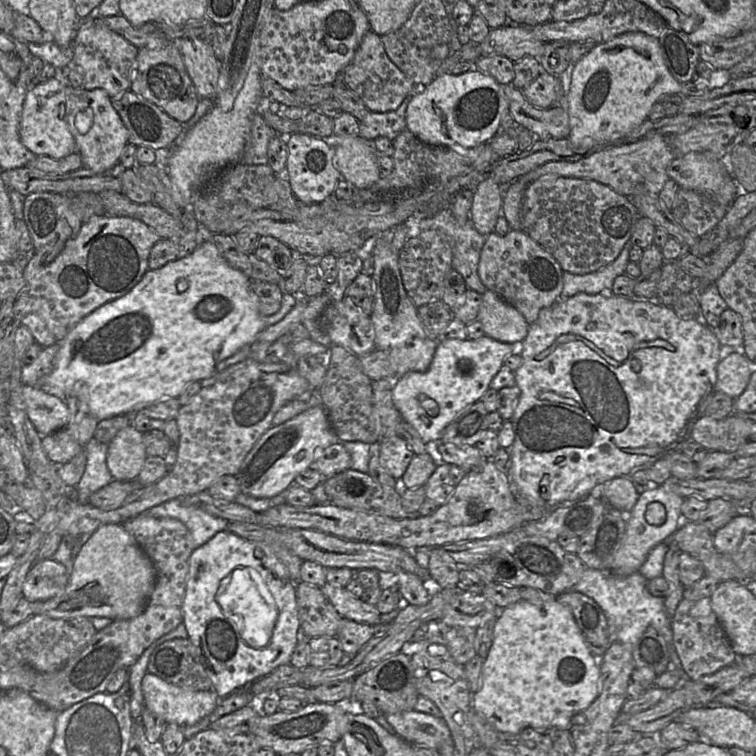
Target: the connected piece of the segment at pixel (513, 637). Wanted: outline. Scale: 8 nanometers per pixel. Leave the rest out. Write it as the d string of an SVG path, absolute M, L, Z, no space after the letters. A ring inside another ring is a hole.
M554 597L540 604L520 600L504 608L499 618L496 620L493 629L492 644L481 668L478 691L472 694L471 707L476 712L483 715L498 731L504 733L516 734L525 728L550 731L564 730L568 727L571 718L586 710L598 696L601 672L600 663L601 658L593 657L587 649L573 614L568 607L558 603Z

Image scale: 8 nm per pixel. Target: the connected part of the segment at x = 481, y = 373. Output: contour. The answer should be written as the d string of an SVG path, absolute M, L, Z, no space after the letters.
M486 335L471 340L452 339L438 342L426 372L409 372L393 381L392 400L424 443L441 441L445 428L468 406L480 401L504 364L504 359L518 353L513 344Z

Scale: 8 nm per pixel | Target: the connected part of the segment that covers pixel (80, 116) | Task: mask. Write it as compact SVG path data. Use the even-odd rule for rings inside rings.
M75 89L67 100L69 131L74 136L83 166L95 173L104 173L119 164L128 131L113 107L113 99L104 89Z

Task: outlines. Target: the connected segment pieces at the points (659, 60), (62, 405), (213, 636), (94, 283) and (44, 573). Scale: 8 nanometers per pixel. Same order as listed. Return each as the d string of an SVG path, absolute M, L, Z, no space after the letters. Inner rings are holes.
M626 32L610 39L606 43L597 43L587 55L585 55L580 61L575 64L572 73L567 107L567 111L569 114L570 133L567 139L571 142L573 146L577 148L577 152L579 154L582 154L584 155L584 157L586 157L592 154L587 152L589 152L595 146L604 145L605 143L609 142L619 141L620 139L626 137L627 134L629 134L632 130L634 130L636 127L638 127L645 120L648 119L649 113L653 105L658 102L658 99L661 96L681 94L682 87L683 84L681 84L674 78L674 76L670 73L664 62L659 39L649 36L643 32Z
M24 384L22 396L29 419L41 436L66 429L70 412L64 400L44 392L39 386Z
M225 530L218 532L204 545L194 549L189 559L189 572L182 604L183 623L188 632L188 638L197 648L199 657L203 660L203 665L207 669L213 690L219 698L225 698L236 689L271 673L278 666L290 663L292 653L298 645L298 632L300 629L296 591L296 582L290 578L286 566L273 550L263 542L247 540Z
M95 216L87 222L83 222L79 233L69 239L63 250L48 264L43 264L41 257L33 253L31 260L23 271L25 286L17 296L14 304L14 321L26 326L32 333L35 341L44 346L51 346L58 343L85 317L102 305L115 300L129 292L144 276L148 270L148 258L152 247L162 239L152 228L140 220L130 217Z
M52 559L38 561L28 572L22 597L29 601L46 601L60 595L69 581L65 566Z

